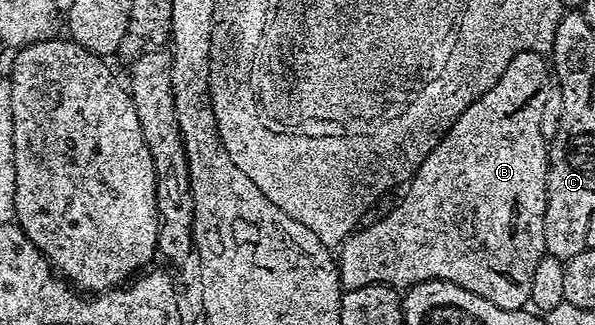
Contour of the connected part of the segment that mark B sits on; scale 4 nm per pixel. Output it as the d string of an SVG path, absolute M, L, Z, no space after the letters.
M525 51L517 54L506 67L505 73L497 79L481 99L469 103L465 111L449 127L449 131L429 151L425 163L415 172L414 177L407 182L402 190L403 198L384 215L380 221L375 221L371 226L360 227L351 236L343 240L337 249L337 266L339 268L339 284L344 290L365 287L366 285L390 285L392 287L410 287L422 281L444 281L453 283L457 287L465 287L465 291L473 291L473 295L481 295L481 299L489 299L502 309L522 309L531 300L531 288L533 287L533 271L537 263L545 255L545 235L543 234L543 220L547 210L547 154L549 142L541 135L541 111L545 111L545 95L553 87L553 73L549 68L549 61L544 54Z

